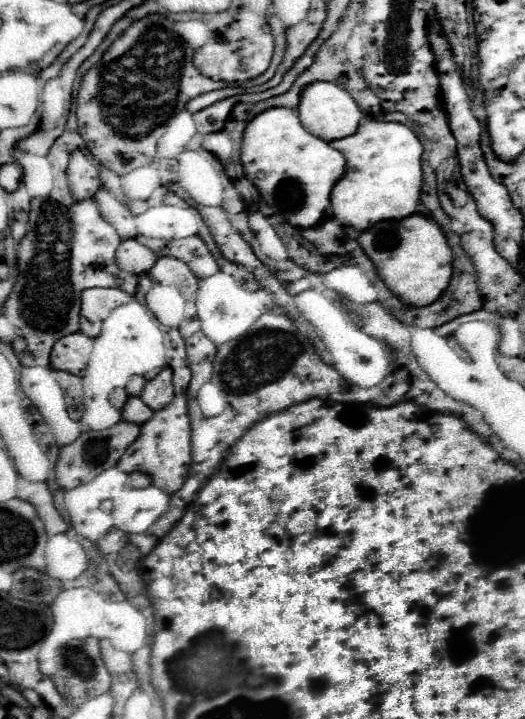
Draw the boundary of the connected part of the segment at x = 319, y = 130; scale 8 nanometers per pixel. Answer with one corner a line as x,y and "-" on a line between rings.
320,82
320,84
308,84
308,88
302,90
300,102
298,102
298,116
300,116
302,126
308,132
312,132
314,136
326,142
332,142
332,140
354,134
364,114
360,112
354,98
342,86
332,84
332,82

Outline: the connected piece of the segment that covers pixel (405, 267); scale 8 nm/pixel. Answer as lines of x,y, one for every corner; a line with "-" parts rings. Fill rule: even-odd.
412,214
404,220
384,220
380,224
374,224
358,236
358,244
378,268
378,274
384,280
384,284
410,306
432,304
450,282
450,246
440,226
424,214

